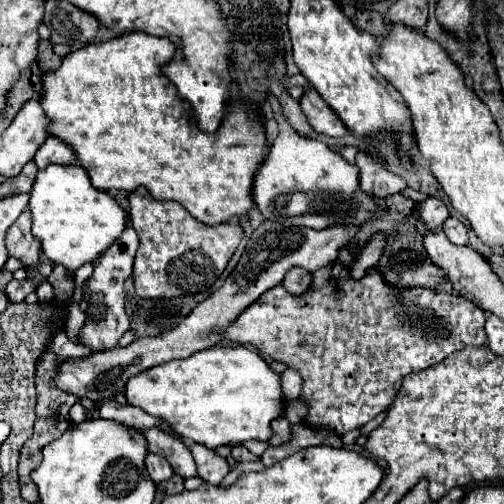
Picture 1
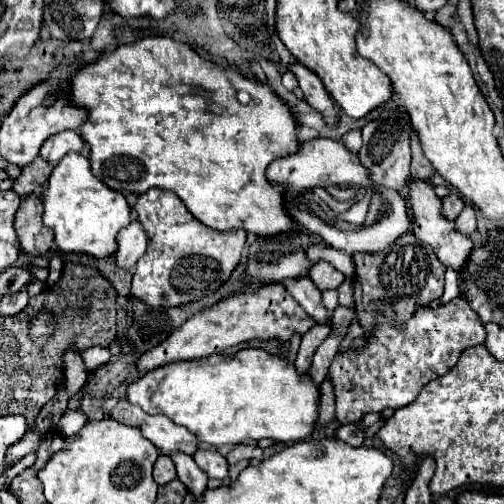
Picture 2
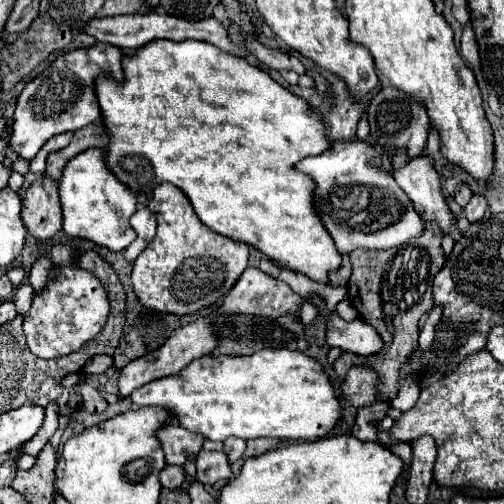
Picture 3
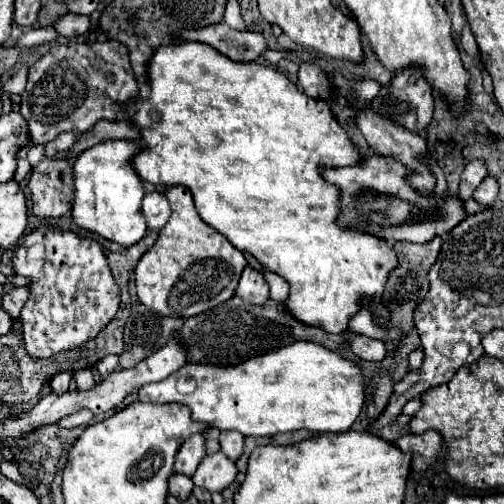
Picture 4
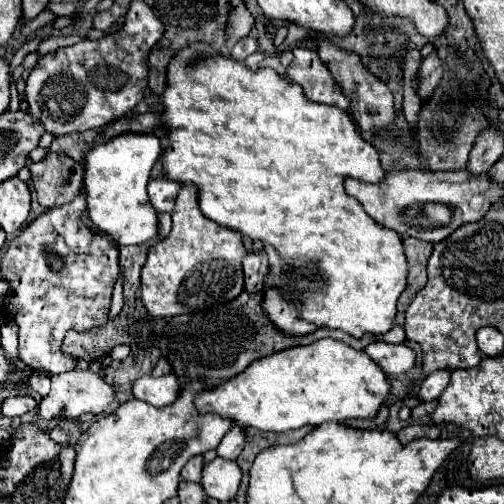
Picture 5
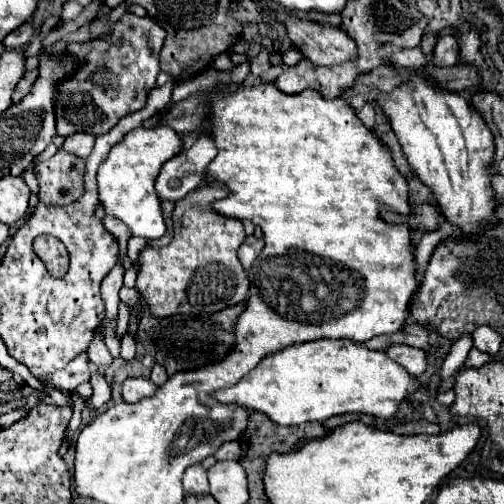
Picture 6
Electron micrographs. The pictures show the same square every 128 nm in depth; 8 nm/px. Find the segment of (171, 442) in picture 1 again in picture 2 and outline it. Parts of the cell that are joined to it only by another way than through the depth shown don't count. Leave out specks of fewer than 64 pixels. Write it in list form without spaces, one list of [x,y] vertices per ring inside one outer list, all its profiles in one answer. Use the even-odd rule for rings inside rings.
[[[176,452],[170,456],[174,466],[176,466],[176,472],[178,472],[178,478],[186,484],[186,488],[190,490],[190,494],[194,496],[196,502],[202,500],[202,494],[206,490],[206,480],[208,476],[204,476],[204,472],[196,466],[196,462],[192,460],[192,456],[188,454],[182,454],[182,452]]]

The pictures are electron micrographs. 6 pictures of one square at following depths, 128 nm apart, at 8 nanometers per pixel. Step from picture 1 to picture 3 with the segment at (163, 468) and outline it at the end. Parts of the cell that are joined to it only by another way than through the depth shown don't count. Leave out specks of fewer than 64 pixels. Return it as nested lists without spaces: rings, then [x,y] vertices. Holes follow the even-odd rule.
[[[166,466],[160,472],[160,482],[164,488],[168,490],[176,490],[180,488],[180,484],[184,482],[184,468],[182,466]]]

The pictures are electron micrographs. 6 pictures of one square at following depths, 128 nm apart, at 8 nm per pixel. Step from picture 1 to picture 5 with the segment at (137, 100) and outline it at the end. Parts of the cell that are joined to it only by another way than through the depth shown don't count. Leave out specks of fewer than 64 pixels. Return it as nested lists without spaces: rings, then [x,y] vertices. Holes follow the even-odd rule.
[[[198,44],[194,48],[186,48],[168,66],[168,88],[162,94],[162,118],[170,132],[170,148],[162,156],[166,176],[176,182],[188,182],[188,184],[198,186],[198,190],[202,194],[202,214],[206,218],[218,222],[220,226],[236,230],[242,236],[250,236],[252,240],[264,242],[264,250],[268,252],[268,264],[270,264],[270,268],[268,268],[270,272],[266,274],[266,284],[262,290],[264,312],[272,320],[272,324],[276,324],[276,328],[280,328],[280,332],[288,332],[288,336],[306,336],[306,334],[316,332],[318,328],[330,328],[330,330],[344,330],[354,338],[360,338],[366,332],[386,334],[394,326],[396,302],[406,288],[408,266],[406,266],[406,256],[402,250],[402,238],[398,232],[392,232],[390,228],[384,228],[382,224],[374,222],[364,212],[362,204],[356,198],[348,196],[344,190],[346,178],[354,178],[360,182],[372,182],[372,184],[378,184],[384,180],[386,172],[380,164],[380,156],[378,156],[376,148],[362,138],[360,130],[356,128],[356,124],[348,112],[344,112],[336,106],[324,106],[320,102],[308,100],[298,84],[292,84],[286,78],[278,76],[272,68],[250,70],[242,62],[224,58],[222,54],[208,56],[208,60],[200,62],[196,68],[188,66],[190,56],[204,54],[204,52],[208,54],[210,50],[202,44]]]

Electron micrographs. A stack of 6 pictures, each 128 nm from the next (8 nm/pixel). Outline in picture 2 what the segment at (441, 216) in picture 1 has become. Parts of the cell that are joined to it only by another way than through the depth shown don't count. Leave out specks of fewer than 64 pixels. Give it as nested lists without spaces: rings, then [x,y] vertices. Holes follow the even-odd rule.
[[[450,194],[450,196],[442,198],[442,212],[444,212],[446,218],[452,218],[454,220],[462,212],[464,206],[466,206],[466,202],[458,194]]]

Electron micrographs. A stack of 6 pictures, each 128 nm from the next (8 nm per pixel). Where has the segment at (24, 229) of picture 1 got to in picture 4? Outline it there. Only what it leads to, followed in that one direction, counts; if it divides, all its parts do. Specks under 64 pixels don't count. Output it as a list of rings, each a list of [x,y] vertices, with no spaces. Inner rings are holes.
[[[44,158],[30,176],[32,212],[42,220],[60,218],[72,210],[72,166],[68,160]]]

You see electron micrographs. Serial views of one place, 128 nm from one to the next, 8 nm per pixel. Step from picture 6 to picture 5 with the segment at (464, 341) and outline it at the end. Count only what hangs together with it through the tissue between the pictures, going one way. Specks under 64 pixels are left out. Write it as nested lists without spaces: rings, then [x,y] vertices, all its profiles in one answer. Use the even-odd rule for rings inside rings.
[[[450,370],[432,372],[420,388],[420,400],[426,402],[426,400],[432,400],[432,398],[438,398],[442,394],[442,390],[448,386],[448,382],[450,382]]]

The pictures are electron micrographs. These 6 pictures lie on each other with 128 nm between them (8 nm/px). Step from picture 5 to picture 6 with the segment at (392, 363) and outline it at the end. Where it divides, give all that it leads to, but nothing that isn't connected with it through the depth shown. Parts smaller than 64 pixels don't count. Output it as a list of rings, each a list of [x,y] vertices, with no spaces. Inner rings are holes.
[[[394,344],[394,346],[390,346],[386,350],[386,354],[392,360],[396,360],[398,364],[402,364],[414,376],[420,376],[426,370],[426,354],[420,348],[412,348],[412,346],[404,346],[404,344]]]

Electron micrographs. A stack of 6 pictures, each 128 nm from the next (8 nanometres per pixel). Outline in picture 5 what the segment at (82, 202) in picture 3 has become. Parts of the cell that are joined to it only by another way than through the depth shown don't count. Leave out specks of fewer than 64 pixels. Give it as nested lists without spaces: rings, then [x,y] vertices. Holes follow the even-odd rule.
[[[126,132],[124,136],[100,142],[86,156],[84,188],[88,194],[88,216],[96,228],[120,246],[142,244],[158,236],[158,214],[152,210],[146,184],[160,154],[162,144],[158,136]]]

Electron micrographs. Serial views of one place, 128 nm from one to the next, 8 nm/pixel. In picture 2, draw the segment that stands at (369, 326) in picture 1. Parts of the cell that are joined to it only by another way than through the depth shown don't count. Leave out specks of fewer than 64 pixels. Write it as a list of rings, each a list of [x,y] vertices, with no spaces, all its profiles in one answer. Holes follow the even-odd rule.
[[[282,282],[264,284],[256,290],[240,290],[230,294],[228,298],[220,300],[218,304],[204,308],[202,312],[188,318],[180,328],[176,328],[162,344],[148,350],[144,356],[140,356],[136,368],[138,374],[146,374],[150,370],[156,370],[160,366],[180,362],[180,360],[198,360],[204,356],[220,354],[222,350],[230,346],[238,346],[242,342],[248,342],[252,338],[278,338],[278,340],[290,340],[294,332],[308,332],[314,326],[314,320],[288,296],[288,290]],[[458,296],[446,306],[420,308],[408,324],[400,328],[394,328],[386,318],[378,318],[376,330],[364,336],[368,338],[366,348],[350,348],[336,354],[330,366],[330,378],[336,390],[336,420],[340,424],[356,422],[368,412],[410,404],[430,380],[444,376],[466,348],[484,344],[486,332],[476,312]]]

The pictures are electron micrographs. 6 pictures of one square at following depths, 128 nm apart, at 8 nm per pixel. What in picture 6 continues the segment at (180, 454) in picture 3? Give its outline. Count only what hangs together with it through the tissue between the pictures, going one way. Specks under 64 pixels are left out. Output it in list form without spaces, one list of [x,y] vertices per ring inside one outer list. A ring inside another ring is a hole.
[[[190,466],[184,472],[182,484],[184,484],[186,494],[210,494],[208,478],[206,478],[206,472],[202,470],[202,466]]]

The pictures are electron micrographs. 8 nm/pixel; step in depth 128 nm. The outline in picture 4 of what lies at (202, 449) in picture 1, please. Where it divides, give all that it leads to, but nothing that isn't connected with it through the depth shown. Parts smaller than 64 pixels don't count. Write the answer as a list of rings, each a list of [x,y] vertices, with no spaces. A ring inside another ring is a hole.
[[[216,452],[200,462],[192,480],[196,486],[206,488],[208,492],[224,492],[236,480],[236,476],[236,464],[228,460],[228,456],[224,456],[222,452]]]

